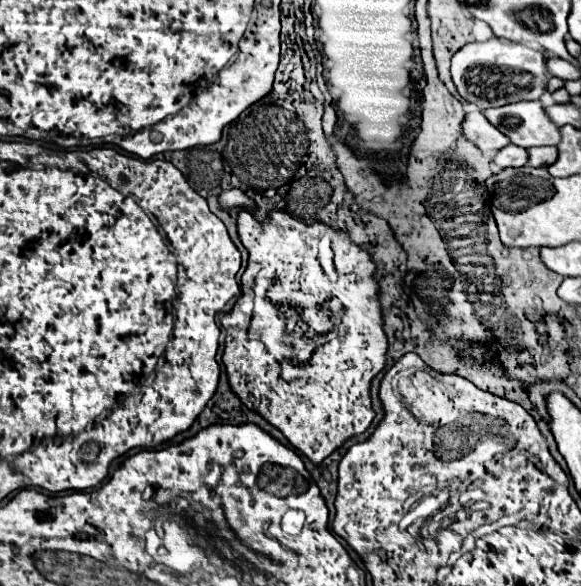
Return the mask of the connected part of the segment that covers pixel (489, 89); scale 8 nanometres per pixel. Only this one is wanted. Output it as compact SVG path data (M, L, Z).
M493 37L485 43L465 45L459 53L455 53L451 61L451 75L459 95L485 111L517 101L539 99L547 91L547 83L551 79L545 61L547 57L541 49L527 47L521 43L505 43Z

